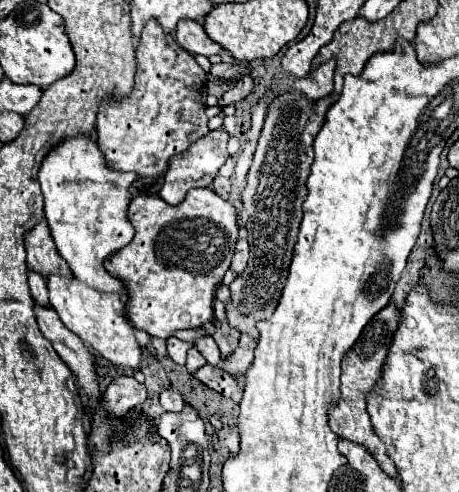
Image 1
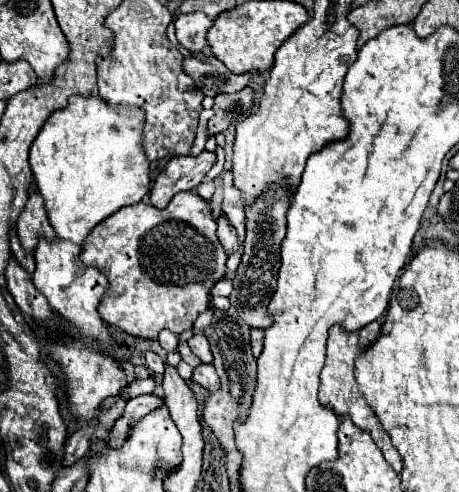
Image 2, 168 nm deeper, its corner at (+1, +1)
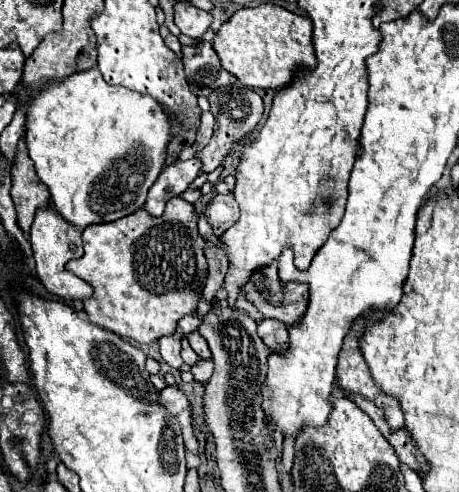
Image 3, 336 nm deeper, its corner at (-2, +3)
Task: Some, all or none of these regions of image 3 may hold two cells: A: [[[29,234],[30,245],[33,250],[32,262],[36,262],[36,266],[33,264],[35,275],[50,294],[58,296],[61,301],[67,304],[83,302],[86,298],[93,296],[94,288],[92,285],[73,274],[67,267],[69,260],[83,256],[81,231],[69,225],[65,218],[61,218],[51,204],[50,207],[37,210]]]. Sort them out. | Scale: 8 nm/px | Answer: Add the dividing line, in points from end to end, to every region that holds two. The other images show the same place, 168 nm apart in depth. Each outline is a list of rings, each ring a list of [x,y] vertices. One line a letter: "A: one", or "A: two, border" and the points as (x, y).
A: one

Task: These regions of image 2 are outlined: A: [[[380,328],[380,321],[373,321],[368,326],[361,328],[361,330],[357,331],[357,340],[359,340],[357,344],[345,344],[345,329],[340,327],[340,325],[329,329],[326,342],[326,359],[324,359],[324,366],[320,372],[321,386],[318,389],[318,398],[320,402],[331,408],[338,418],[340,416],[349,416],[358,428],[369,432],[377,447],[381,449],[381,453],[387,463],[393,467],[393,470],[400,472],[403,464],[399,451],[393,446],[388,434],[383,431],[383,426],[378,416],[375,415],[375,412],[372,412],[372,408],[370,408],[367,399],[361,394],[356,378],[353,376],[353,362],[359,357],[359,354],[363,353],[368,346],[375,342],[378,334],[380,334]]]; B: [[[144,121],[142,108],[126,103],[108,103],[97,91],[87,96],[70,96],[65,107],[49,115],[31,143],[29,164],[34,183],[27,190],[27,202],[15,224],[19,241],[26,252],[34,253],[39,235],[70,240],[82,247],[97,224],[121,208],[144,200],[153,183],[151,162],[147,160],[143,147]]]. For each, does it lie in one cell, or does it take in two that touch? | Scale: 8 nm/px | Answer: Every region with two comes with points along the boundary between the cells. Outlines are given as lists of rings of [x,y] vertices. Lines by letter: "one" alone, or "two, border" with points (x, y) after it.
A: one
B: two, border (33, 184), (43, 199), (48, 222), (56, 236)

